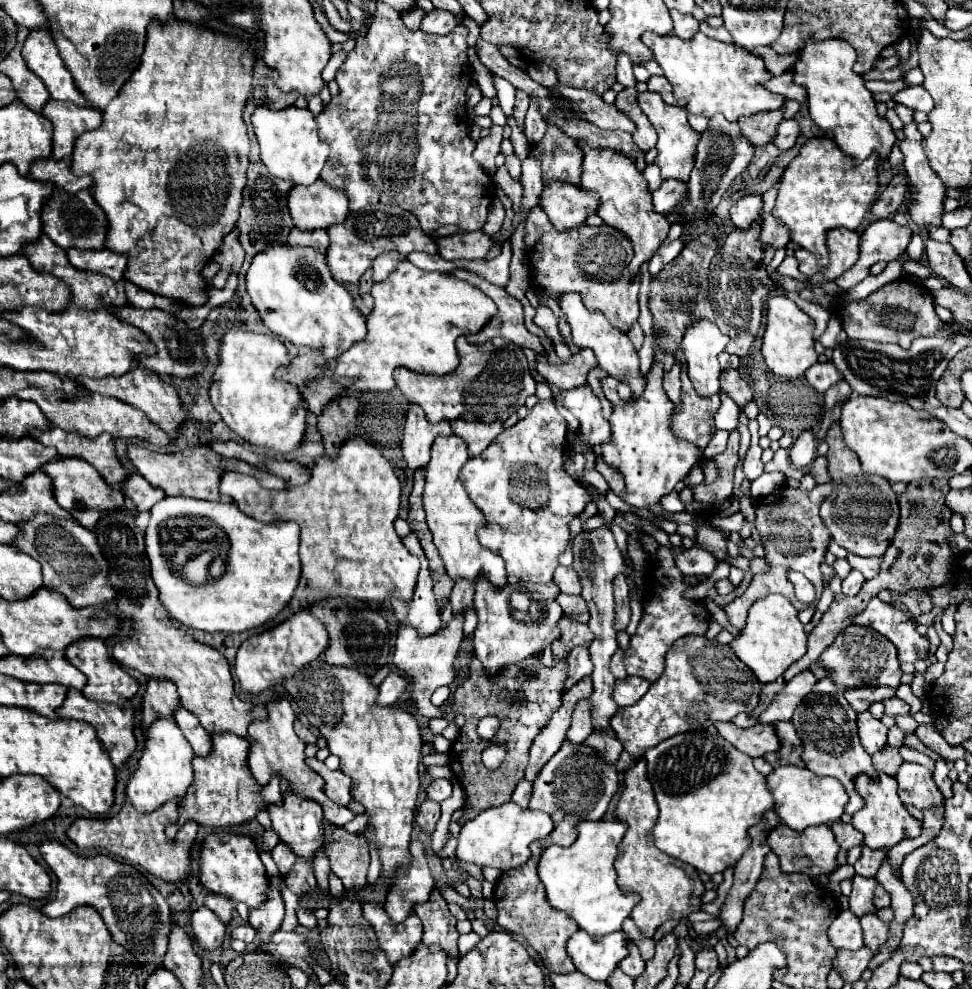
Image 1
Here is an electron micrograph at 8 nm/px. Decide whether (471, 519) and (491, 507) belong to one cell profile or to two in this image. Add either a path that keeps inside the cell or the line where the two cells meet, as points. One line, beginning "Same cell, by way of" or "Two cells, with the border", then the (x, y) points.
Two cells, with the border (461, 480), (474, 505), (480, 509), (481, 514), (484, 514), (485, 525), (478, 529), (477, 532), (479, 542), (493, 553)

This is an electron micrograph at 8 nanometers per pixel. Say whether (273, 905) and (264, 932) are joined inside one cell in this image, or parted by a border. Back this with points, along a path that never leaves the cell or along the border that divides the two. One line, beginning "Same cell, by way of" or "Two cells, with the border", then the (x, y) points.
Same cell, by way of (273, 919)

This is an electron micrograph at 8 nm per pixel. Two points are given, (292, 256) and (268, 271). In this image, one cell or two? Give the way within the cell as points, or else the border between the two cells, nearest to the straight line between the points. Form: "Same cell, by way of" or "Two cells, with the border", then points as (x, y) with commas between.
Same cell, by way of (277, 259)

